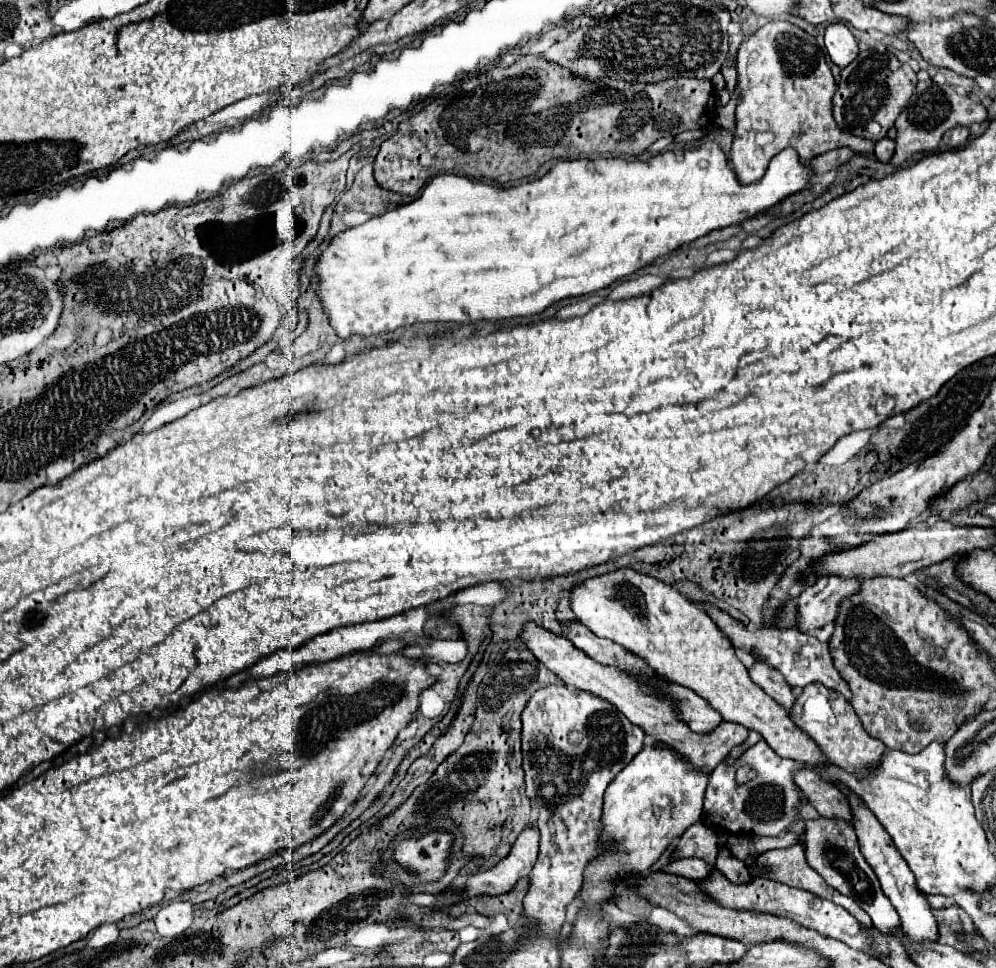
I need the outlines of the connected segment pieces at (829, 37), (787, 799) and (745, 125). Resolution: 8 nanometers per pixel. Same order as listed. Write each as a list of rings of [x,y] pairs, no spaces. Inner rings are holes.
[[[833,23],[827,27],[825,47],[827,47],[829,59],[841,69],[847,67],[851,61],[855,61],[855,57],[859,55],[859,47],[857,47],[855,37],[851,35],[849,27],[845,27],[841,23]]]
[[[763,741],[747,749],[735,765],[727,767],[721,763],[709,779],[707,793],[705,793],[705,807],[703,807],[703,821],[711,827],[721,827],[729,833],[747,833],[747,835],[781,835],[791,823],[799,821],[799,789],[793,783],[793,773],[799,769],[807,769],[807,765],[783,759]],[[739,765],[749,765],[757,771],[757,777],[747,785],[735,783],[735,771]]]
[[[787,21],[763,25],[739,45],[735,67],[741,99],[735,107],[731,163],[743,185],[759,181],[769,159],[789,145],[803,161],[837,147],[873,151],[873,141],[843,133],[831,117],[835,81],[817,39],[803,29]]]

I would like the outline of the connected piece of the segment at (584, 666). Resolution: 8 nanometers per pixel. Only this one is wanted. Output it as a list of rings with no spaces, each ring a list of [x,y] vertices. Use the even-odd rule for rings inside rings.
[[[533,621],[527,623],[523,627],[523,635],[521,639],[525,641],[525,645],[529,647],[529,651],[549,669],[553,671],[559,679],[563,679],[565,685],[587,691],[587,693],[595,693],[595,697],[603,697],[605,701],[611,701],[611,705],[615,705],[615,709],[619,709],[633,725],[639,725],[645,735],[653,735],[657,741],[665,743],[667,747],[675,749],[677,753],[683,753],[683,757],[689,759],[689,763],[703,771],[703,773],[711,773],[715,769],[715,765],[719,765],[727,753],[735,747],[741,745],[747,739],[747,729],[743,725],[737,723],[721,723],[717,729],[713,729],[707,735],[697,735],[693,733],[675,713],[675,705],[669,699],[663,697],[655,697],[655,695],[647,695],[645,689],[641,685],[635,685],[635,681],[631,681],[629,675],[621,673],[619,669],[609,669],[605,665],[599,665],[597,661],[593,661],[591,657],[587,657],[583,651],[575,649],[575,645],[571,645],[569,639],[561,637],[561,635],[553,635],[547,629],[541,629],[539,625],[535,625]]]

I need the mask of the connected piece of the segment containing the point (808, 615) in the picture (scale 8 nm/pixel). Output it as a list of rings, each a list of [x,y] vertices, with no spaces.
[[[821,575],[819,581],[807,587],[797,599],[797,623],[799,631],[807,633],[827,623],[835,621],[835,611],[839,609],[839,601],[851,597],[859,591],[861,579],[839,577],[839,575]]]

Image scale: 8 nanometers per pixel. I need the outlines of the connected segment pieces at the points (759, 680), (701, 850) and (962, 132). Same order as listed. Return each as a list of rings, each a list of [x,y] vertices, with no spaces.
[[[755,663],[749,669],[749,677],[771,697],[775,699],[779,705],[783,705],[787,711],[791,711],[791,705],[795,703],[795,693],[793,687],[787,685],[787,681],[783,679],[783,675],[775,669],[771,669],[767,663]]]
[[[703,823],[691,825],[677,841],[677,851],[673,857],[699,857],[707,863],[715,863],[717,857],[717,835],[713,829],[707,829]]]
[[[955,127],[943,135],[943,143],[949,147],[961,147],[963,143],[967,143],[967,137],[969,137],[967,127]]]

